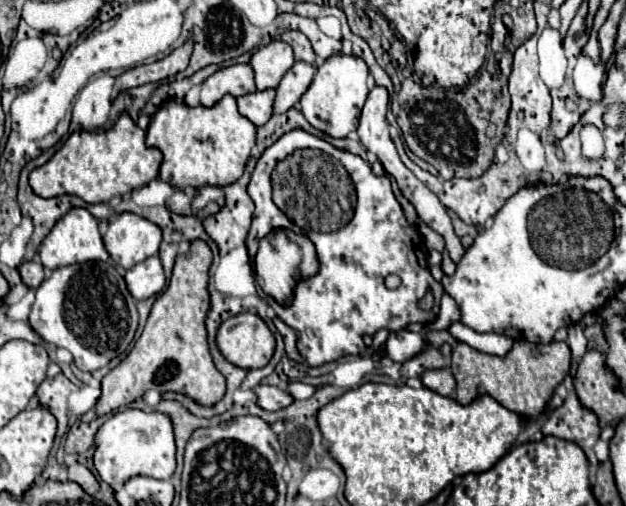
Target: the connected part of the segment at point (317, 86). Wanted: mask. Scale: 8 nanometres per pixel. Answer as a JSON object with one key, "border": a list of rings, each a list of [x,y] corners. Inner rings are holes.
{"border":[[[333,55],[323,61],[323,65],[317,67],[315,79],[301,97],[301,113],[305,119],[319,131],[331,135],[331,137],[347,137],[353,133],[359,125],[361,107],[367,99],[367,79],[369,69],[363,59],[355,55]]]}

